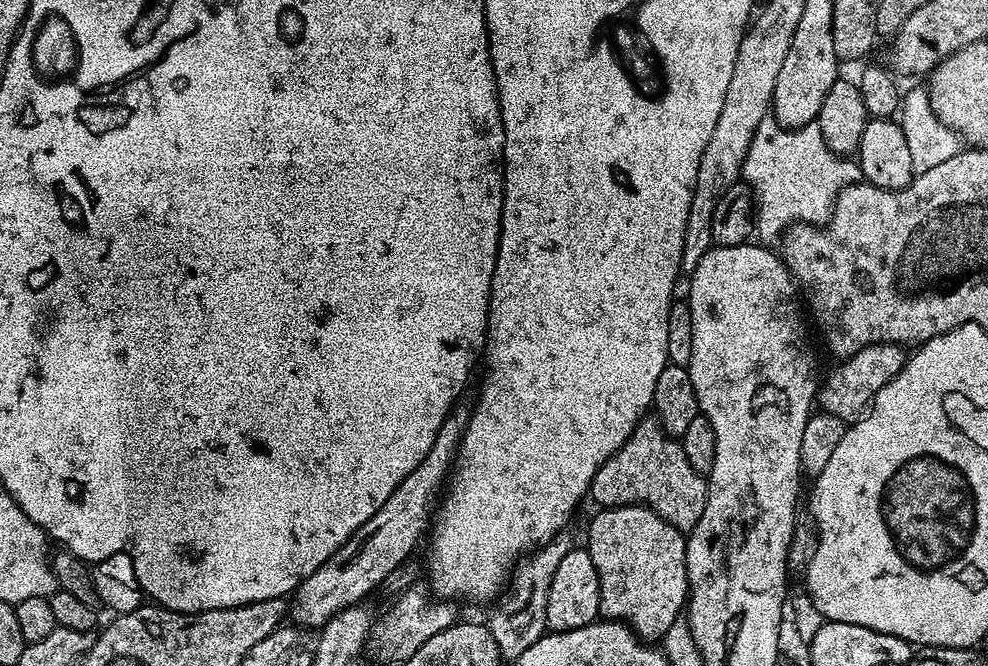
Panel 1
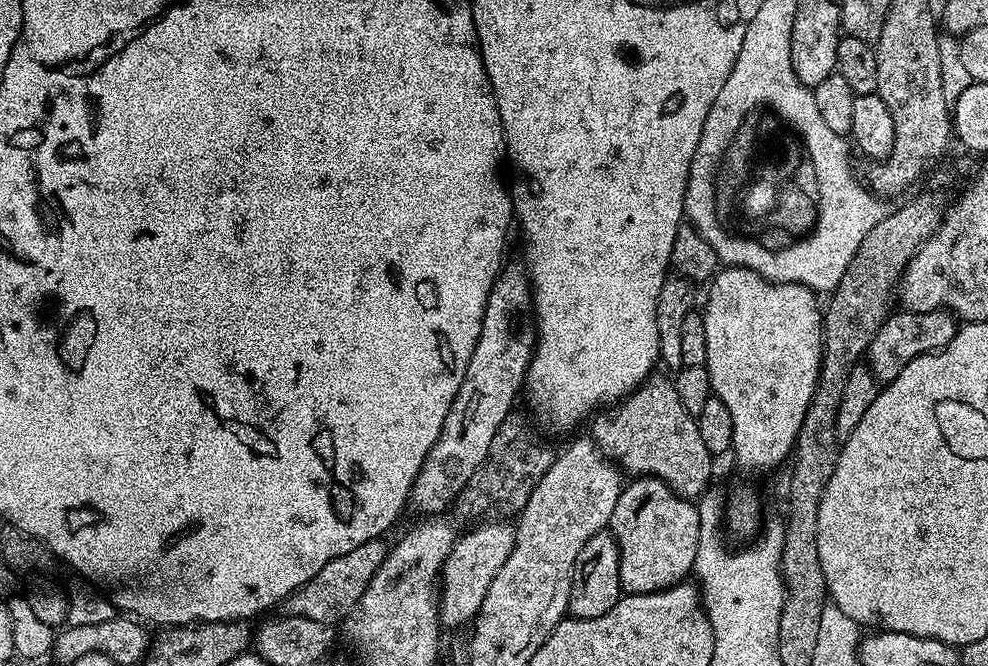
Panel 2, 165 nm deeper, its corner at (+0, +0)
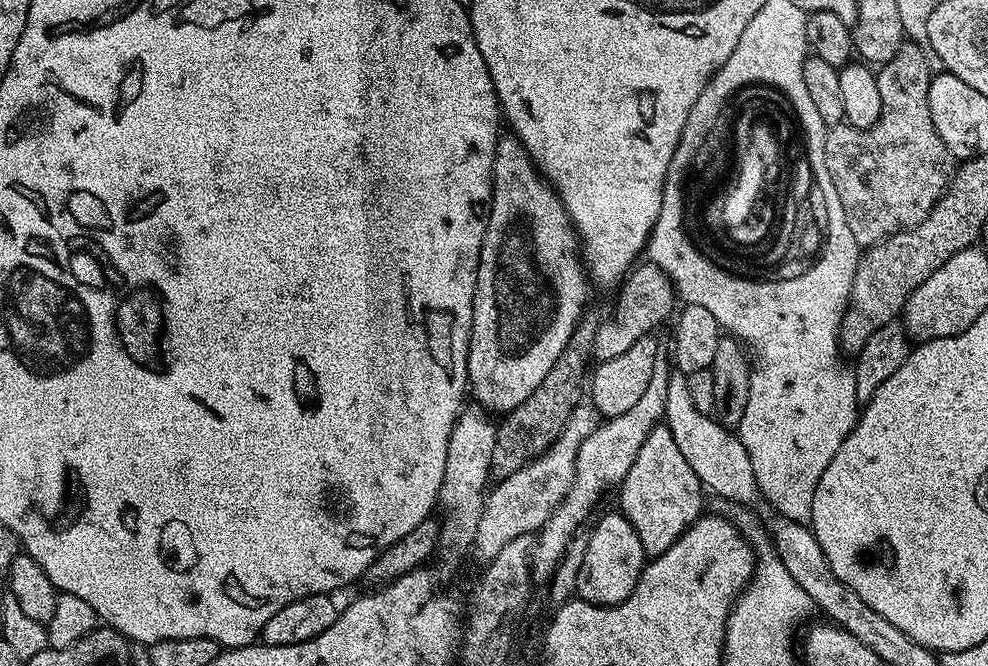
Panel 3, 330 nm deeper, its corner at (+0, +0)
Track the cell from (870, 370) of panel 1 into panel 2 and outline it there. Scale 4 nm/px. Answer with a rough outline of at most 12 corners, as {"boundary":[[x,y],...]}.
{"boundary":[[893,311],[866,363],[881,385],[954,338],[957,317]]}

